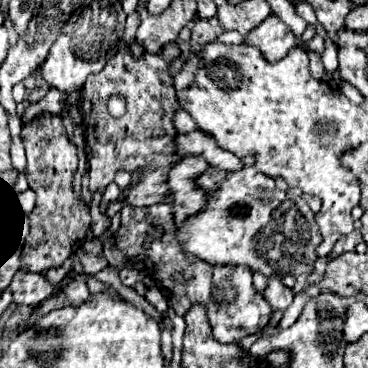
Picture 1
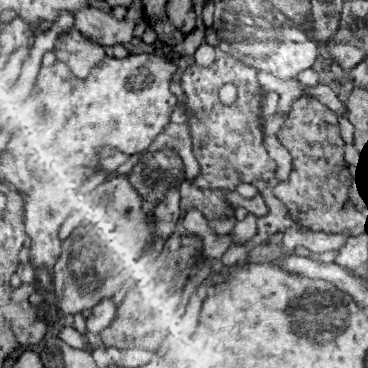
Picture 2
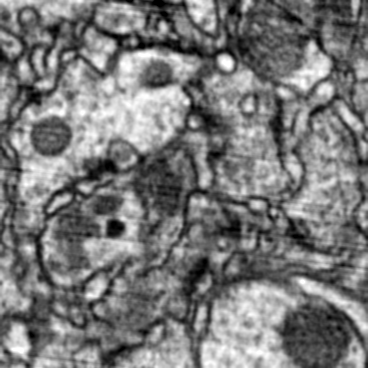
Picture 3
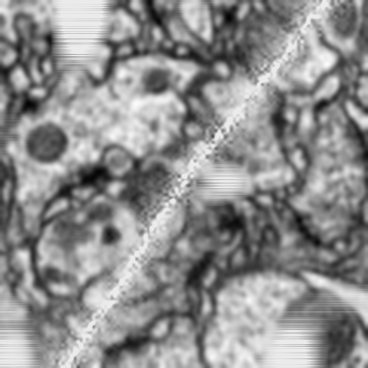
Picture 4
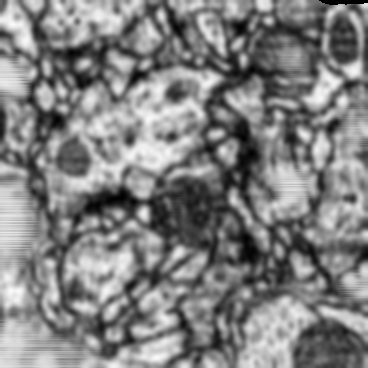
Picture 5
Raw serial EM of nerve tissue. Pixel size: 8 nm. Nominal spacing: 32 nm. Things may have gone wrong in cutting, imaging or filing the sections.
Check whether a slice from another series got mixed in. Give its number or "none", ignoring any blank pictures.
none

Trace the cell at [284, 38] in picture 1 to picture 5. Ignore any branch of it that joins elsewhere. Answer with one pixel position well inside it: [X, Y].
[120, 71]

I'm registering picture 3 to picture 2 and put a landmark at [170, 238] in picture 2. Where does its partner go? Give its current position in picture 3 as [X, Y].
[174, 248]

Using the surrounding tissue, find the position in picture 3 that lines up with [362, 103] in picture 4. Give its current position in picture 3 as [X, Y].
[357, 109]

